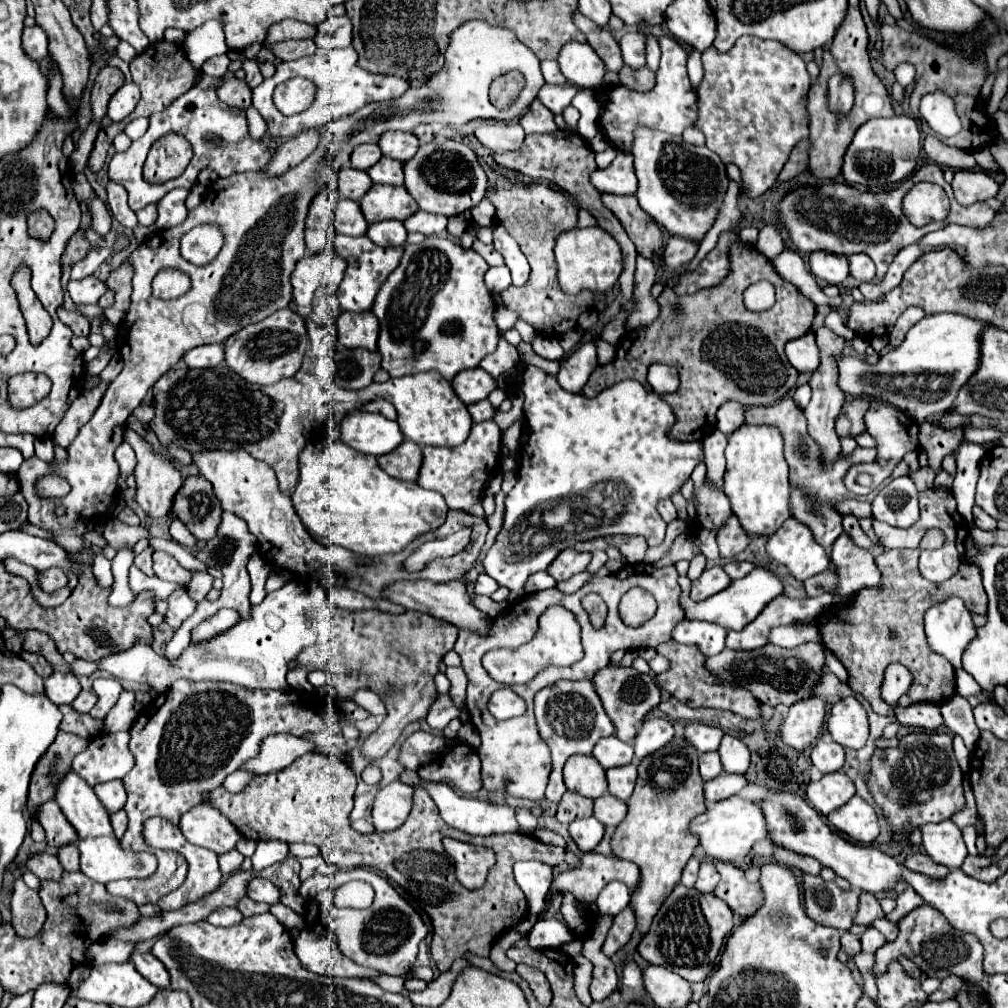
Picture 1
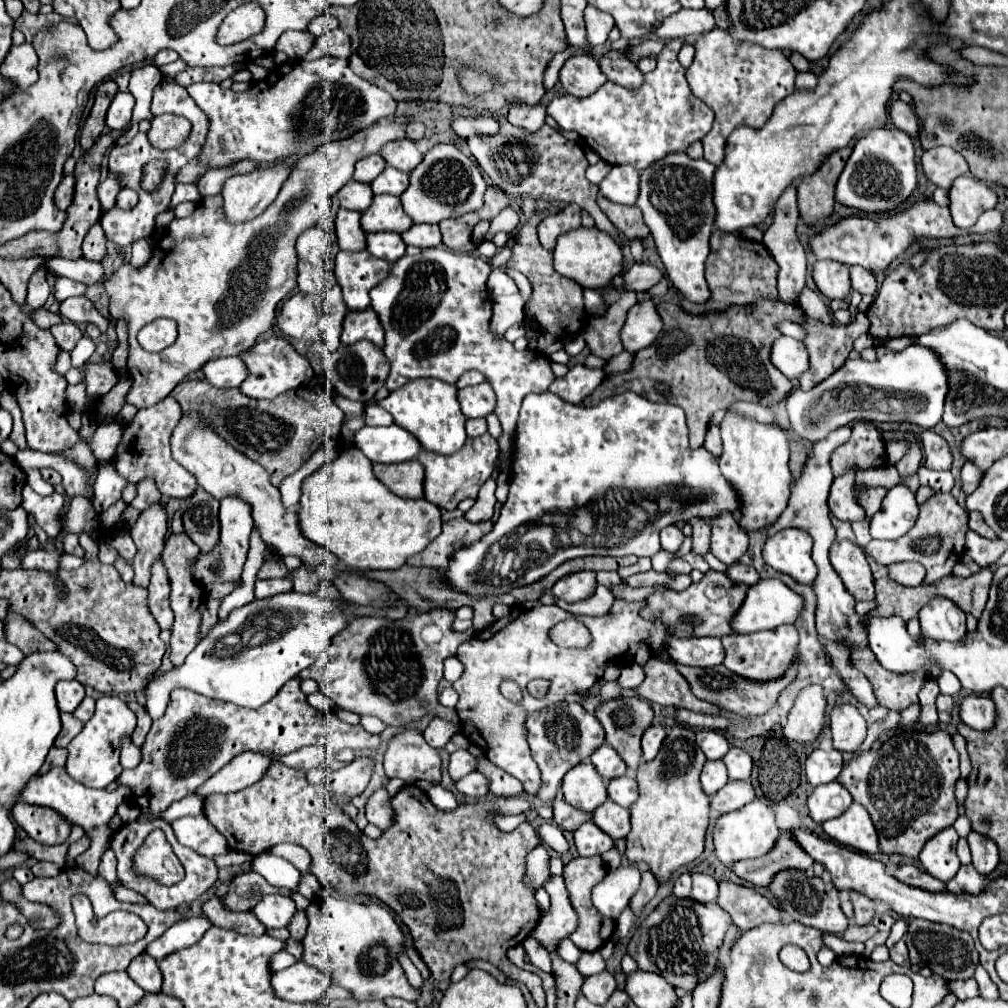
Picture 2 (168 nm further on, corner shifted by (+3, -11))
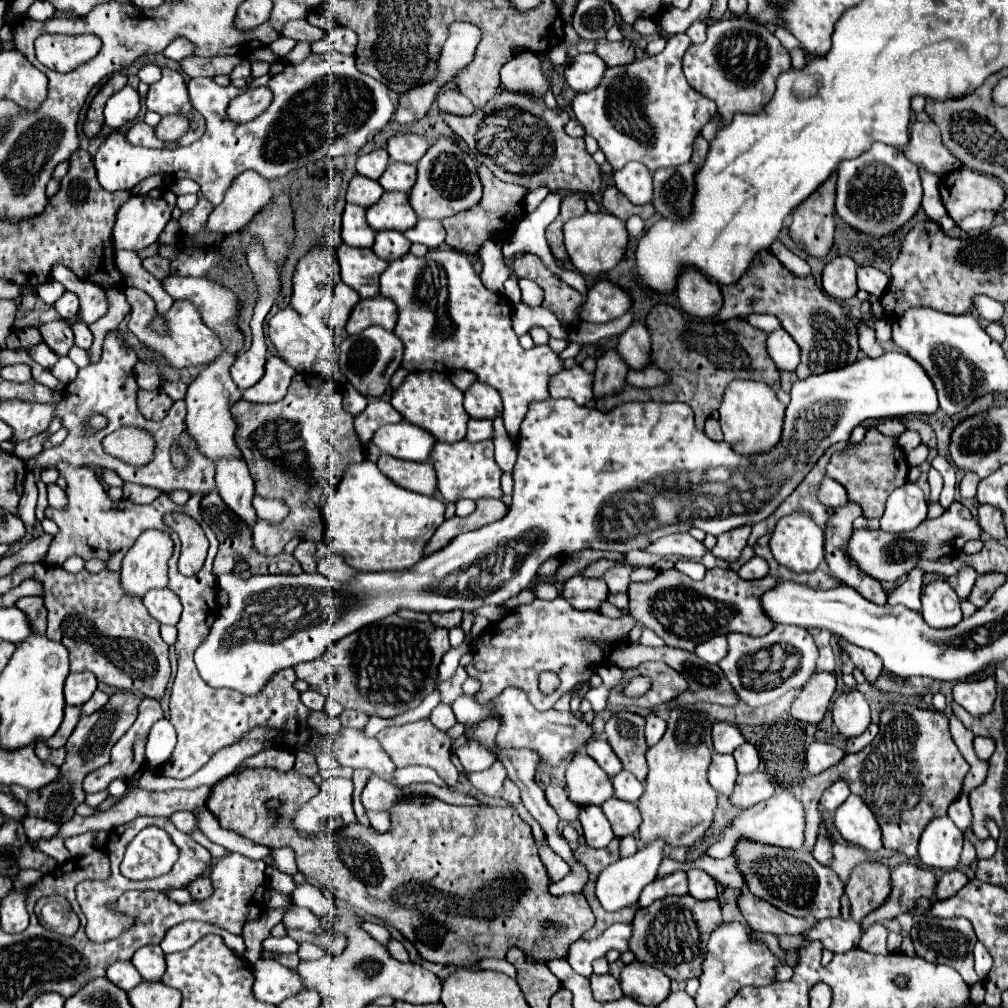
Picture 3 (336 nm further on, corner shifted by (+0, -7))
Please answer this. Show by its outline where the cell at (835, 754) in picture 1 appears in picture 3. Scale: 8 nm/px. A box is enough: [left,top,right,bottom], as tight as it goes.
[805,742,845,774]

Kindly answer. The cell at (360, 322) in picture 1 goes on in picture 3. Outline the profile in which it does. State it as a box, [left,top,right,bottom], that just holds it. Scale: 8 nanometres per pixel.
[345,294,397,334]

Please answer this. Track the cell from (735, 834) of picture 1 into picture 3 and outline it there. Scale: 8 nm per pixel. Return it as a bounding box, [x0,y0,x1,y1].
[707,790,805,858]

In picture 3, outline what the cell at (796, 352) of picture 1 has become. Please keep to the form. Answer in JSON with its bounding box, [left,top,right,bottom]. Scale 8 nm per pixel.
[767,328,799,370]

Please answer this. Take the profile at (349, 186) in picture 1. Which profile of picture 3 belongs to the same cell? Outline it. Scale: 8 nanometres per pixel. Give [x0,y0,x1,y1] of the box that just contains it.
[347,174,385,208]

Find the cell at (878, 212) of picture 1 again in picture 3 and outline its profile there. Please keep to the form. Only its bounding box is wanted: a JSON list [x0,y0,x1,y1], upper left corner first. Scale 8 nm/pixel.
[961,210,995,232]

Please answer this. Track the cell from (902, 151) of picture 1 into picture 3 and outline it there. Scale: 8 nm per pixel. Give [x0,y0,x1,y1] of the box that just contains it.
[837,142,923,240]

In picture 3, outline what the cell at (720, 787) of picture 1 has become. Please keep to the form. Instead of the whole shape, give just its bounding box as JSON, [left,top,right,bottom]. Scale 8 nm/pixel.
[731,772,775,808]

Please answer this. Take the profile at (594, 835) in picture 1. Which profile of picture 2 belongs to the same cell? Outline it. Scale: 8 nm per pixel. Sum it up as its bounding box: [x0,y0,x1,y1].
[574,820,614,856]

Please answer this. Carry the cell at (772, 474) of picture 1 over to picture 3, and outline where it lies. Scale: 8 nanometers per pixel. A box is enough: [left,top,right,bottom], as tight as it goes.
[719,380,785,454]

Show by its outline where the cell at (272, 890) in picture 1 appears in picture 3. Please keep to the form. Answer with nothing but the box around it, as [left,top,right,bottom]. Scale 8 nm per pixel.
[283,906,321,932]

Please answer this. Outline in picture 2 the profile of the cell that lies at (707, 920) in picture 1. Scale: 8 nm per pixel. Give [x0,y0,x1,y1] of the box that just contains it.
[628,894,730,992]

